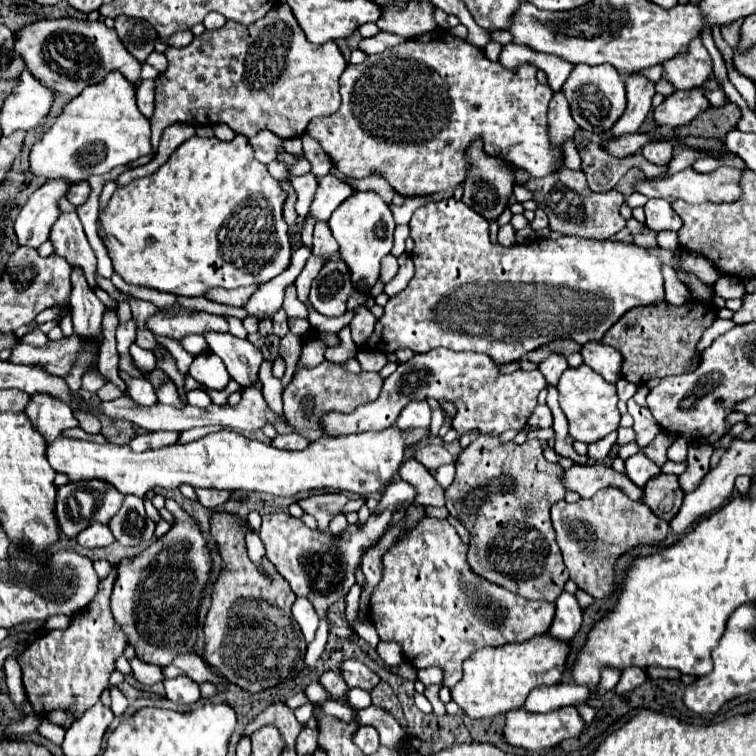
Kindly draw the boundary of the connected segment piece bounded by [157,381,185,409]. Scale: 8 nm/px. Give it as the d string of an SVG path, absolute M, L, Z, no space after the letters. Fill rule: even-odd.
M165 381L159 389L157 389L157 395L159 395L159 403L167 403L167 405L173 405L177 409L185 407L183 403L179 403L179 397L177 397L177 391L175 391L175 385L171 381Z

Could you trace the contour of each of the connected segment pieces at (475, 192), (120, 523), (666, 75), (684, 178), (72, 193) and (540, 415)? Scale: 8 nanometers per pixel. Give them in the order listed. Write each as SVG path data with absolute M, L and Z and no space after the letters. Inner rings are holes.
M475 141L475 145L469 147L467 159L471 161L471 167L469 167L469 173L467 173L465 181L463 181L463 189L465 189L463 203L467 207L471 207L473 211L477 211L479 215L483 215L485 219L493 221L507 209L509 197L513 193L513 171L511 171L511 165L507 165L499 157L485 155L485 151L481 149L481 141Z
M129 495L129 497L123 499L123 507L117 511L117 515L109 521L109 529L115 535L115 541L119 541L125 547L129 547L129 545L147 545L153 539L155 523L145 515L143 499L135 499L133 495Z
M695 39L695 43L691 43L691 51L687 55L663 63L663 79L673 83L675 89L701 87L711 71L713 63L701 39Z
M687 167L683 171L679 171L677 175L665 177L661 181L639 181L635 185L635 191L643 193L645 197L657 197L657 199L665 199L665 201L675 201L675 199L683 199L687 203L731 203L731 201L739 201L741 199L741 171L735 171L731 179L725 179L725 171L723 167L717 167L715 171L709 173L697 173L695 169Z
M79 183L79 185L75 185L75 187L69 187L67 199L69 199L69 203L73 203L75 207L79 207L79 205L83 205L83 203L87 201L89 191L91 191L91 189L89 189L87 183Z
M537 405L531 417L527 419L527 425L531 427L551 427L551 423L553 423L553 417L547 405Z

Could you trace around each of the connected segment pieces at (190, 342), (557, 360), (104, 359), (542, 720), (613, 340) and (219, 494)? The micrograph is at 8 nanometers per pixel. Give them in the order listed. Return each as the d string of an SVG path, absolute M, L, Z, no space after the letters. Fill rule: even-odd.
M189 335L187 339L181 339L181 343L183 343L183 347L185 347L185 351L187 353L191 353L193 357L197 357L197 355L201 355L203 351L207 351L209 347L207 347L207 341L205 341L205 337L201 335Z
M549 355L543 363L539 363L539 371L543 373L547 385L557 385L565 369L567 369L567 359L563 359L563 355Z
M103 315L103 341L99 347L99 363L97 369L101 375L105 375L111 383L119 385L123 383L117 375L119 371L119 355L115 349L115 327L117 327L117 315Z
M563 707L543 715L527 713L523 709L507 713L503 739L513 747L521 747L525 751L537 751L555 747L571 737L579 737L581 731L583 731L583 719L579 717L575 707Z
M663 301L661 307L637 307L637 311L627 311L627 315L623 315L623 319L619 319L605 333L601 343L617 349L623 355L623 363L621 363L621 377L623 379L627 379L629 383L635 383L635 385L645 385L653 377L667 377L667 375L695 371L697 365L687 367L687 361L693 357L695 345L701 339L703 329L707 329L715 321L715 317L717 317L717 313L709 303L689 301L681 307L675 307L675 305L669 305L669 303Z
M197 488L195 492L199 502L203 506L209 507L209 509L216 509L221 503L225 503L227 499L231 499L232 496L232 491L227 490Z

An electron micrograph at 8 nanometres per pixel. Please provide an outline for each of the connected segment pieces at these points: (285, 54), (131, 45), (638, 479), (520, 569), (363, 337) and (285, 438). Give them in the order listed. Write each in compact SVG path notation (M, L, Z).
M275 3L275 7L263 19L247 27L235 21L227 21L221 29L205 31L203 35L195 37L193 43L187 47L167 47L165 57L167 69L155 77L155 113L151 117L152 152L127 164L130 169L145 165L153 159L163 129L173 123L209 127L225 123L235 133L245 137L257 135L259 131L267 129L281 139L289 139L301 137L311 119L333 115L341 105L339 77L341 71L347 67L347 61L343 59L335 43L325 43L323 47L307 43L287 3Z
M127 15L115 17L115 31L125 45L125 49L141 63L149 57L149 53L155 49L155 29L151 23Z
M639 451L639 453L635 453L633 457L629 457L627 461L625 461L625 467L627 467L627 477L637 485L637 487L645 487L645 483L651 479L651 477L655 477L655 475L659 475L661 473L661 469L643 453L643 451Z
M487 435L477 437L467 449L463 449L455 467L457 475L451 487L445 489L445 499L449 513L457 517L471 533L471 569L489 579L491 583L497 583L525 599L555 601L561 595L565 581L569 579L569 571L563 563L561 551L555 541L555 531L549 519L551 505L565 497L565 487L561 483L563 469L557 463L549 463L543 457L543 447L539 439L527 439L525 445L515 445L513 441L503 445L499 443L499 437Z
M361 305L361 307L357 307L357 313L355 313L355 317L353 317L353 321L349 323L349 327L351 327L351 337L353 337L353 343L357 345L357 347L363 347L367 341L369 341L369 337L371 337L371 333L373 333L373 327L375 327L375 317L373 317L373 313L365 307L365 305Z
M277 435L277 439L271 443L277 449L287 449L287 451L301 451L305 447L309 447L309 439L303 435Z

